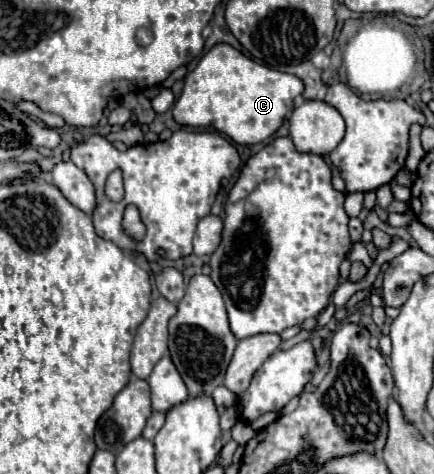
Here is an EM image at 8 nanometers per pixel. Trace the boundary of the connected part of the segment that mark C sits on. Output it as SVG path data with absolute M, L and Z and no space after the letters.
M228 43L214 45L196 65L192 73L184 79L182 95L172 107L174 121L190 127L212 127L240 145L252 145L272 137L282 125L288 109L292 107L292 97L304 91L304 83L282 71L268 69L254 63L244 53Z

